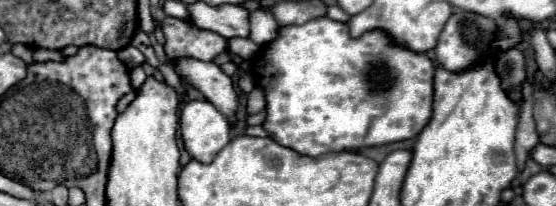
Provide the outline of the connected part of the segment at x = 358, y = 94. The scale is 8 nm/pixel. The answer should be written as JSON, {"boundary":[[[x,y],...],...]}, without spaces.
{"boundary":[[[319,16],[305,24],[281,26],[277,30],[277,38],[267,42],[251,60],[253,82],[265,92],[267,114],[261,126],[277,144],[295,148],[301,156],[311,158],[319,158],[329,152],[359,150],[365,146],[383,146],[417,138],[431,118],[433,74],[435,64],[427,54],[413,52],[393,42],[379,28],[353,38],[345,22],[331,20],[329,16]]]}

